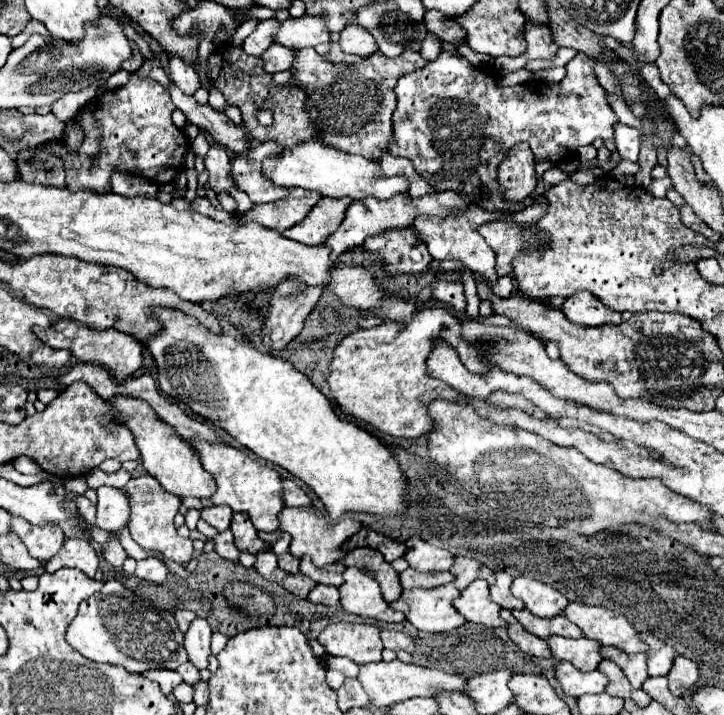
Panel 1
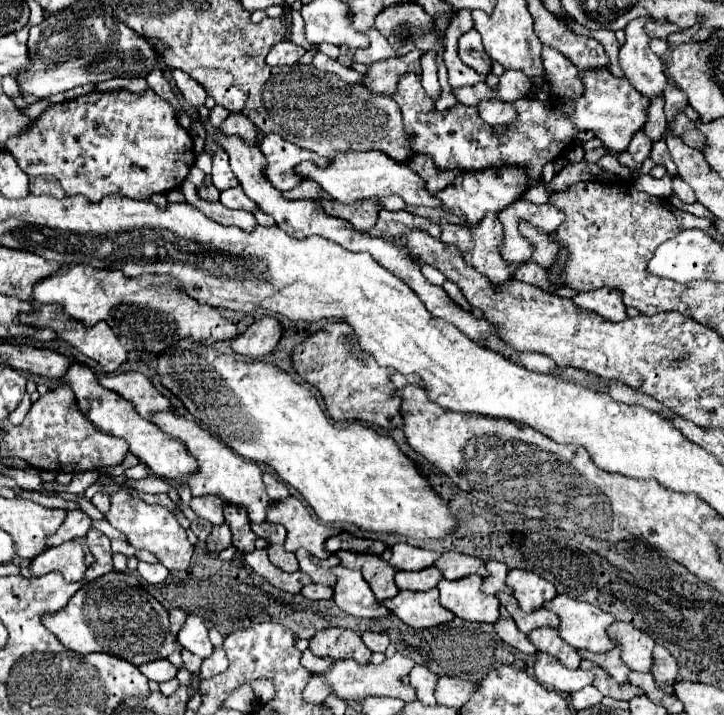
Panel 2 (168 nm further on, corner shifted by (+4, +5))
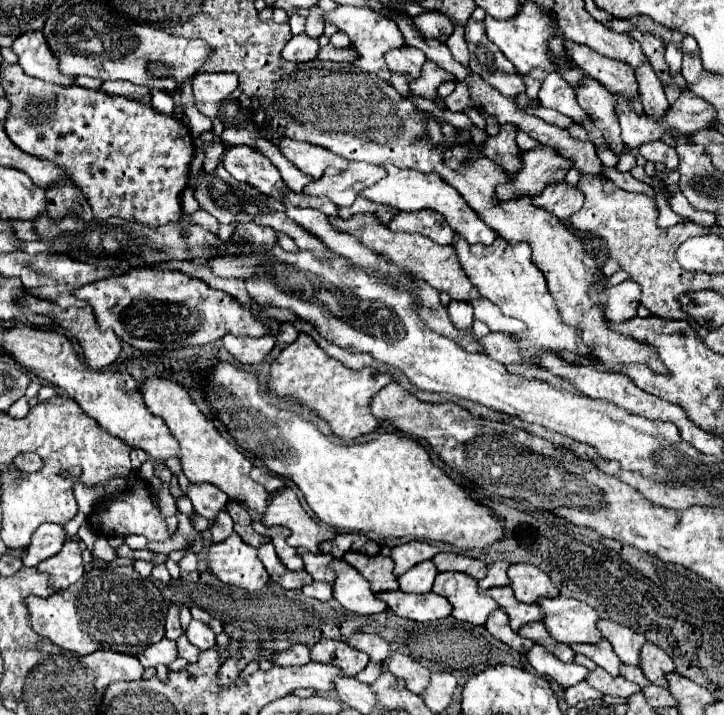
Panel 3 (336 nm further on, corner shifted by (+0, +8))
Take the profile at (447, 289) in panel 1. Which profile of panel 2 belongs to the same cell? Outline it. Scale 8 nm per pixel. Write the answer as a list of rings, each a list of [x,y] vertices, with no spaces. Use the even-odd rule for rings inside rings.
[[[446,280],[444,284],[442,284],[442,288],[444,288],[444,292],[452,298],[452,300],[456,300],[456,304],[458,306],[464,306],[466,310],[470,310],[470,306],[468,306],[468,300],[464,298],[464,294],[460,292],[460,288],[454,284],[454,282],[450,282],[450,280]]]

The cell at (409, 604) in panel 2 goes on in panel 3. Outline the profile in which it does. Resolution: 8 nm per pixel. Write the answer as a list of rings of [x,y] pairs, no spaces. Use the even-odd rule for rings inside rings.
[[[386,591],[386,593],[378,593],[376,597],[382,599],[398,617],[420,621],[420,623],[444,619],[452,613],[450,603],[432,591],[424,595],[414,595],[404,591]]]

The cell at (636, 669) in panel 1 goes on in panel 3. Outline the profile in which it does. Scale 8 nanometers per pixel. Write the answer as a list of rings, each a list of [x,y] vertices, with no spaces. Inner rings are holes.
[[[600,639],[594,645],[576,643],[576,645],[572,645],[572,649],[574,649],[574,653],[582,653],[588,659],[592,659],[596,665],[604,667],[610,675],[620,675],[620,671],[618,671],[620,659],[616,659],[616,653],[612,651],[612,645],[606,639]]]

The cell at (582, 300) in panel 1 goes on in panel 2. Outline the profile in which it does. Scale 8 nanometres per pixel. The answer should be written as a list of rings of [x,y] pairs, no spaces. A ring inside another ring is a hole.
[[[594,288],[588,292],[578,292],[572,302],[578,308],[596,312],[610,322],[622,322],[626,318],[626,306],[622,304],[620,292],[612,288]]]

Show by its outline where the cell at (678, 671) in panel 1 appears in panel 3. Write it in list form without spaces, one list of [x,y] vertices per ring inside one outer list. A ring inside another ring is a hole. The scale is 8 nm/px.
[[[644,643],[640,649],[640,669],[654,685],[666,687],[666,673],[674,671],[674,663],[666,651],[652,643]]]

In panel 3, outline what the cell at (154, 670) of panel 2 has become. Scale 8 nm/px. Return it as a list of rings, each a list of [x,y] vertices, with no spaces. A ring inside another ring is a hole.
[[[162,639],[160,643],[146,647],[138,659],[144,667],[156,667],[156,665],[170,665],[176,657],[178,657],[176,655],[176,643],[170,639]]]

